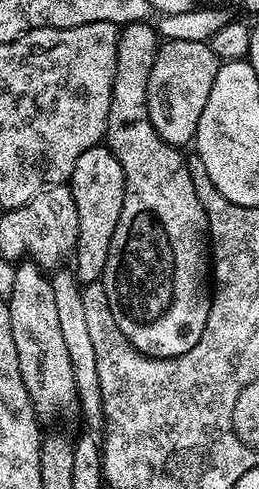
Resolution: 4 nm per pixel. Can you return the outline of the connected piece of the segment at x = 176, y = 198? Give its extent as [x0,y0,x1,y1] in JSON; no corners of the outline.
[100,21,212,357]

